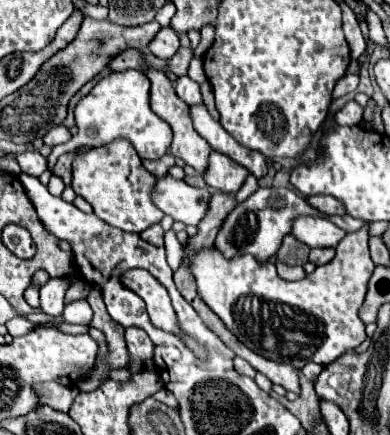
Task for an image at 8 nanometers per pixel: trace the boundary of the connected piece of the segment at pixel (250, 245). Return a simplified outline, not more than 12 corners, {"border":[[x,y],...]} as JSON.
{"border":[[258,189],[216,237],[226,259],[260,263],[296,215],[320,215],[292,189]]}

